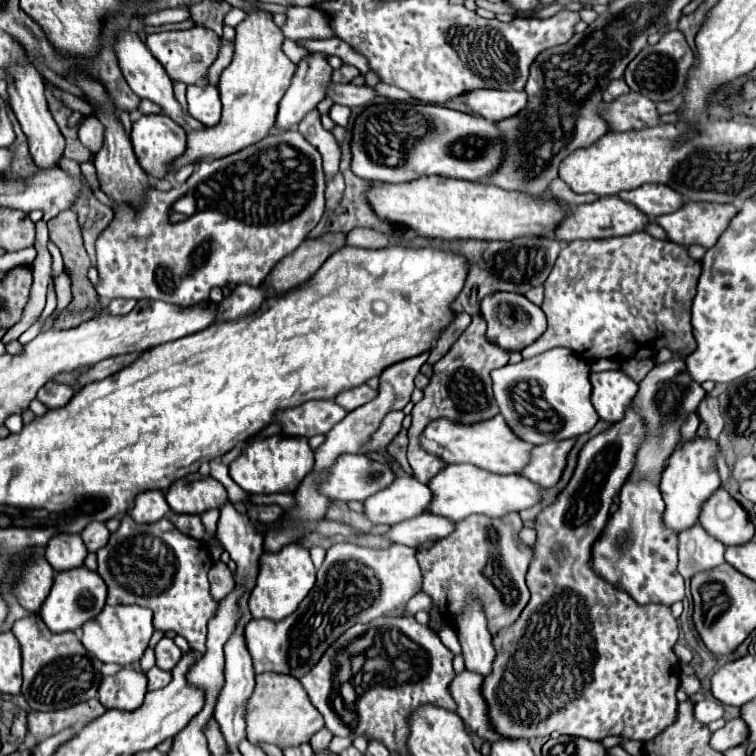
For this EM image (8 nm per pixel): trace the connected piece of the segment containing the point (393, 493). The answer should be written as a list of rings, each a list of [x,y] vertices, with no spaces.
[[[404,476],[396,478],[392,486],[380,490],[364,502],[364,514],[374,524],[396,524],[408,518],[416,518],[416,514],[428,512],[432,502],[432,492],[426,484],[416,478]]]

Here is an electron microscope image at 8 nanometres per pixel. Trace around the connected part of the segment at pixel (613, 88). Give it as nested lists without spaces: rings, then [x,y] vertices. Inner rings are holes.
[[[624,78],[612,80],[612,82],[608,84],[608,88],[604,90],[604,100],[606,100],[606,102],[612,102],[612,100],[616,100],[618,96],[622,96],[622,94],[626,94],[626,92],[628,92],[628,86],[626,86]]]

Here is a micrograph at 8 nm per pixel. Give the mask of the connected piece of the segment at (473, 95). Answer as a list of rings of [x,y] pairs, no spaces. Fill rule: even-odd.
[[[472,90],[466,92],[466,104],[490,122],[500,122],[504,118],[516,116],[528,102],[526,92],[516,90]]]

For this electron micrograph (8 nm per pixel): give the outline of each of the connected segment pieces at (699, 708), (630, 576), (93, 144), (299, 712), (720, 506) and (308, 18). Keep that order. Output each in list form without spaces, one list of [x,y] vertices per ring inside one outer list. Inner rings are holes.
[[[706,698],[702,702],[696,702],[694,714],[696,714],[696,720],[700,720],[702,724],[710,724],[712,720],[718,720],[724,716],[724,706],[718,700]]]
[[[646,478],[626,482],[620,490],[620,508],[608,518],[606,528],[592,546],[590,566],[608,584],[624,590],[638,604],[664,604],[684,600],[684,578],[676,570],[678,534],[664,530],[664,500]]]
[[[88,116],[88,118],[82,122],[78,136],[80,136],[80,142],[82,142],[92,154],[96,154],[96,152],[102,148],[102,144],[104,144],[104,124],[102,124],[96,116]]]
[[[272,672],[256,674],[256,690],[252,692],[252,698],[248,698],[248,718],[244,720],[248,742],[268,742],[280,748],[310,742],[314,732],[324,728],[324,718],[308,700],[308,694],[302,684],[292,676]]]
[[[718,488],[700,510],[700,526],[724,546],[740,546],[754,536],[746,510],[724,488]]]
[[[292,6],[286,12],[288,20],[282,26],[282,32],[290,40],[318,40],[332,38],[332,28],[328,26],[328,14],[316,8]]]

